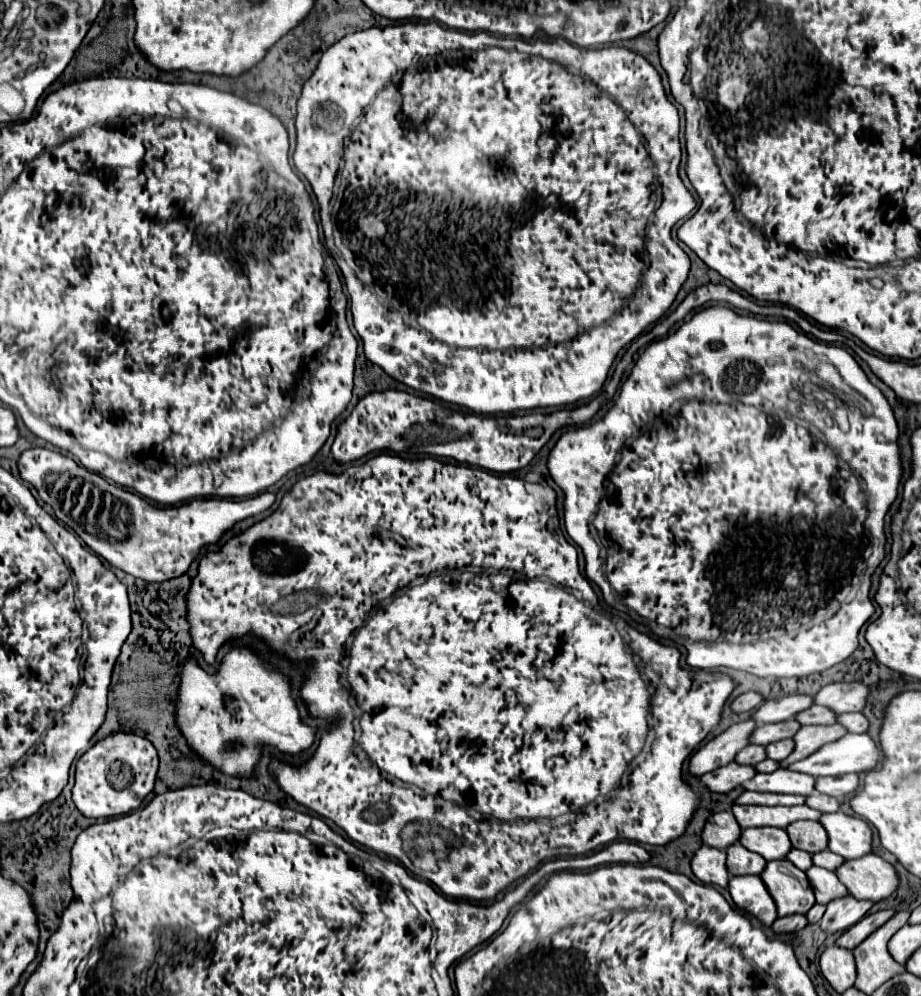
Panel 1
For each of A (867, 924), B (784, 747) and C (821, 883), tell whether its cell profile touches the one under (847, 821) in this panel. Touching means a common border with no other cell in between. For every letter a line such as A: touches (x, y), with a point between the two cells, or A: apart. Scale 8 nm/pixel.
A: apart
B: apart
C: apart

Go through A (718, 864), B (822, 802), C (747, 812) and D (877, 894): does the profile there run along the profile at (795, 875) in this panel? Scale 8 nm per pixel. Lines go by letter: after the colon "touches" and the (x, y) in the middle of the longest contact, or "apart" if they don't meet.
A: apart
B: apart
C: apart
D: apart

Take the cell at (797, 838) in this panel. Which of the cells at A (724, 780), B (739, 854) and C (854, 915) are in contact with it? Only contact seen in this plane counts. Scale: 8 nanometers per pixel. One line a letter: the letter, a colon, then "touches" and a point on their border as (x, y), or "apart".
A: apart
B: apart
C: apart

